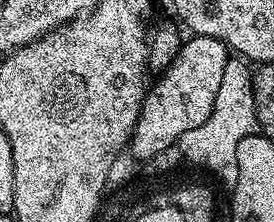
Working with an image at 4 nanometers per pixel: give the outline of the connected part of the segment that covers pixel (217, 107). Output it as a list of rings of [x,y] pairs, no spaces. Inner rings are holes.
[[[238,56],[228,57],[225,72],[221,75],[221,88],[217,91],[217,100],[213,100],[213,112],[205,124],[192,128],[181,136],[177,145],[184,159],[211,174],[216,174],[227,188],[237,184],[237,144],[249,135],[256,133],[253,92],[251,91],[252,67]]]

